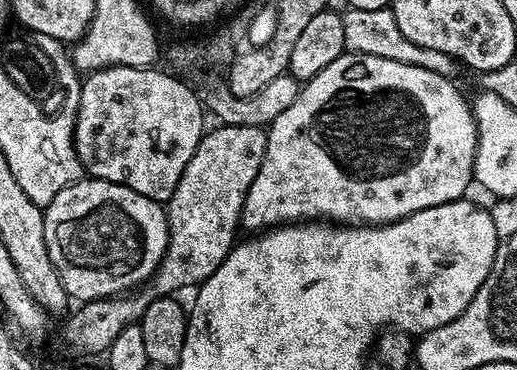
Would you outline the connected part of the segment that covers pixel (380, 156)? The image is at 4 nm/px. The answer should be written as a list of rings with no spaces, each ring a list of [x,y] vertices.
[[[345,53],[337,57],[317,77],[306,80],[300,86],[299,95],[276,120],[267,128],[267,148],[257,177],[249,186],[245,197],[241,227],[247,233],[262,233],[272,227],[294,225],[300,221],[338,221],[343,225],[382,225],[396,223],[398,219],[409,217],[421,209],[436,207],[442,203],[453,203],[464,198],[467,186],[472,186],[475,177],[475,154],[477,153],[477,125],[471,103],[445,75],[438,75],[417,65],[405,65],[401,61],[389,61],[385,57],[353,55]]]

